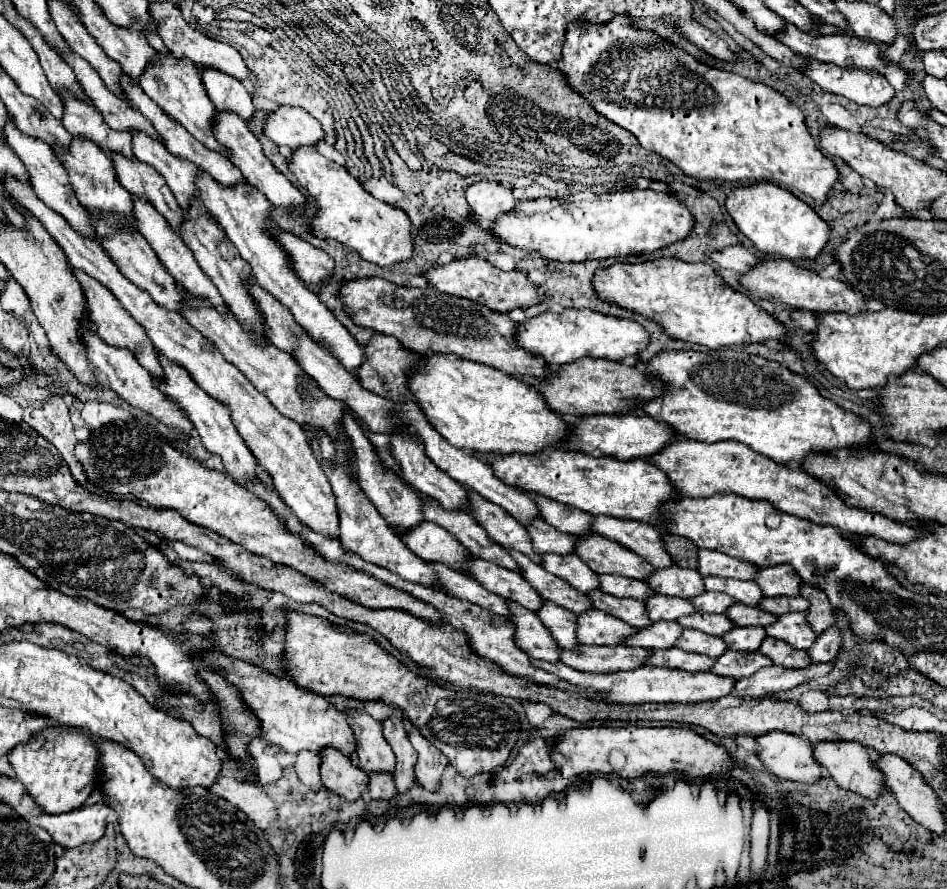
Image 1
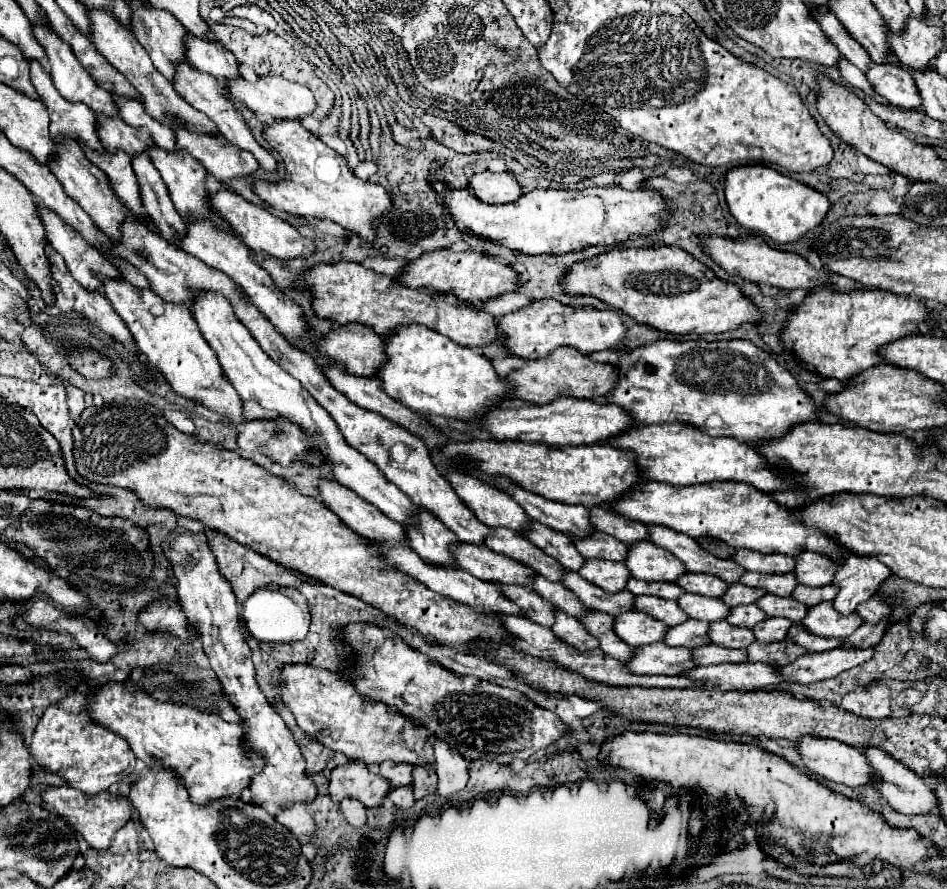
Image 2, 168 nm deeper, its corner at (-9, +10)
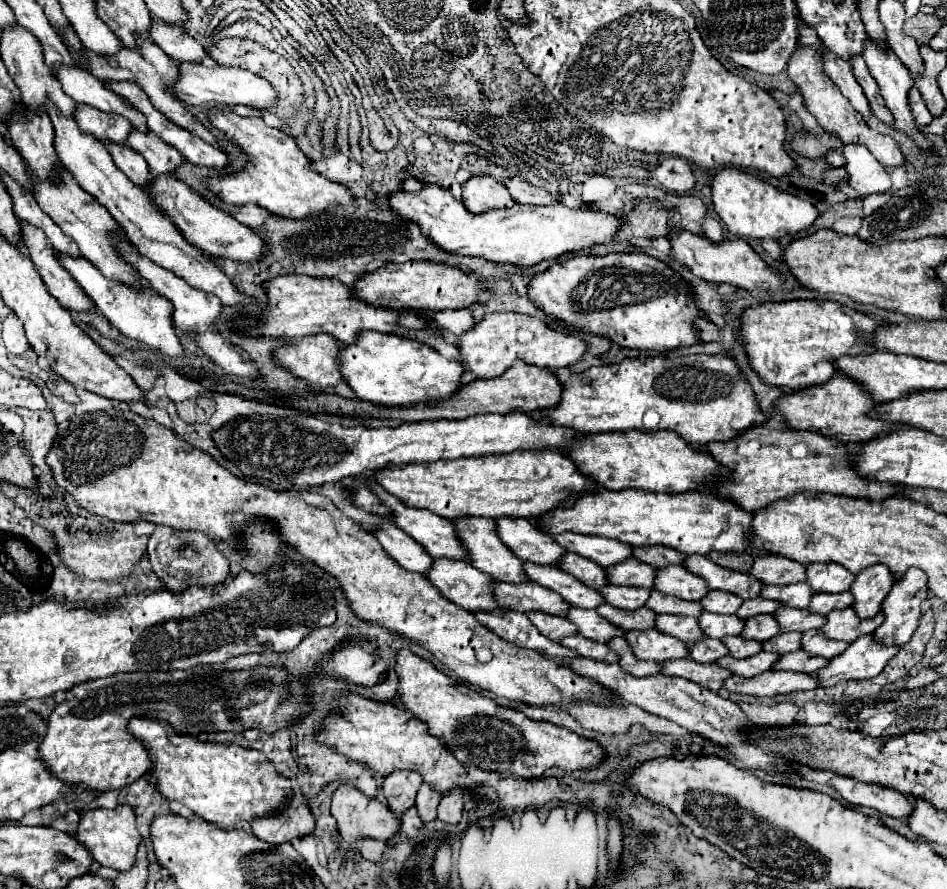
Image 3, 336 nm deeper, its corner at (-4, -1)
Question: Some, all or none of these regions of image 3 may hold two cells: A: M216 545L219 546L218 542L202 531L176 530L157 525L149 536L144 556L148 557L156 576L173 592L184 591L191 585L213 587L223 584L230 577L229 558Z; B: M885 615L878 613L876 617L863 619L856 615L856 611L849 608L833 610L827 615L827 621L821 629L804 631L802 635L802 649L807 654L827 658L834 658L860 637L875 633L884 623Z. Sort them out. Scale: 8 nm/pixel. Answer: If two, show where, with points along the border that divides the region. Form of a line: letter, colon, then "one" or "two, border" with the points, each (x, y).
A: one
B: two, border (821, 628), (832, 639), (842, 640), (848, 644)

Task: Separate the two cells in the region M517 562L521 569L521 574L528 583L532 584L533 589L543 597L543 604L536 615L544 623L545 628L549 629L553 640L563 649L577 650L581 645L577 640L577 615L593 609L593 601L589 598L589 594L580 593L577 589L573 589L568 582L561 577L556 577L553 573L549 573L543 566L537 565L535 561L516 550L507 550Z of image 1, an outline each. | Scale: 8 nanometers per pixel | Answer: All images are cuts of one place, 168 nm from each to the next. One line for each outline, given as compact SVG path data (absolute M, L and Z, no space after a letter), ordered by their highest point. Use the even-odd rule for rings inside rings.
M507 550L507 553L515 559L522 577L532 584L533 589L536 589L543 600L552 601L559 607L572 611L576 616L593 609L593 601L589 598L589 594L573 589L564 579L549 573L543 566L537 565L519 551Z
M543 600L540 610L536 615L544 623L545 628L549 629L553 640L563 649L577 650L581 645L577 640L577 616L552 601Z

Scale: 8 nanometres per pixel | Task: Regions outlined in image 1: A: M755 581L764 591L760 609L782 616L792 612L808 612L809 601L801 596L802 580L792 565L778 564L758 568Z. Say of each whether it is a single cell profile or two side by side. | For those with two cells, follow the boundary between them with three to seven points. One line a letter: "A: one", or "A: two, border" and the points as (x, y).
A: two, border (765, 596), (783, 595), (800, 596)

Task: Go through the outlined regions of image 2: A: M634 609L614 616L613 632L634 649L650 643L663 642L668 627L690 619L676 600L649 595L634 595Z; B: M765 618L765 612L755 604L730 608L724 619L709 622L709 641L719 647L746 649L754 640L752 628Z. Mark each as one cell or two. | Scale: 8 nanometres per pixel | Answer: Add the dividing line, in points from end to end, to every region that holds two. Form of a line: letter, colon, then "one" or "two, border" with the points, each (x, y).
A: two, border (634, 609), (646, 612), (668, 626)
B: two, border (723, 619), (730, 624), (751, 629)

